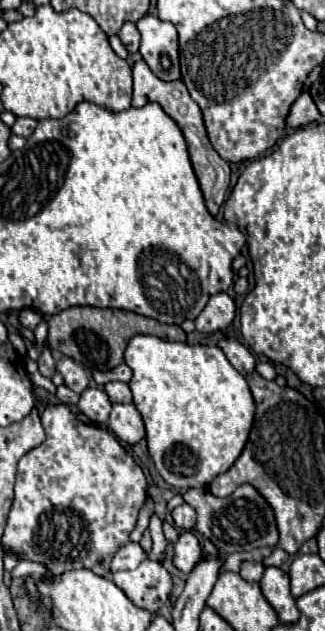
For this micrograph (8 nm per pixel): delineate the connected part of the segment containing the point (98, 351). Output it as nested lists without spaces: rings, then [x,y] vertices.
[[[75,306],[59,314],[53,314],[49,318],[47,344],[51,350],[73,358],[87,370],[109,372],[123,362],[129,336],[135,336],[135,334],[161,334],[161,340],[187,342],[181,326],[167,326],[153,318],[145,318],[135,312],[125,312],[125,310],[111,310],[111,308],[101,310],[101,308],[91,308],[91,306]]]

